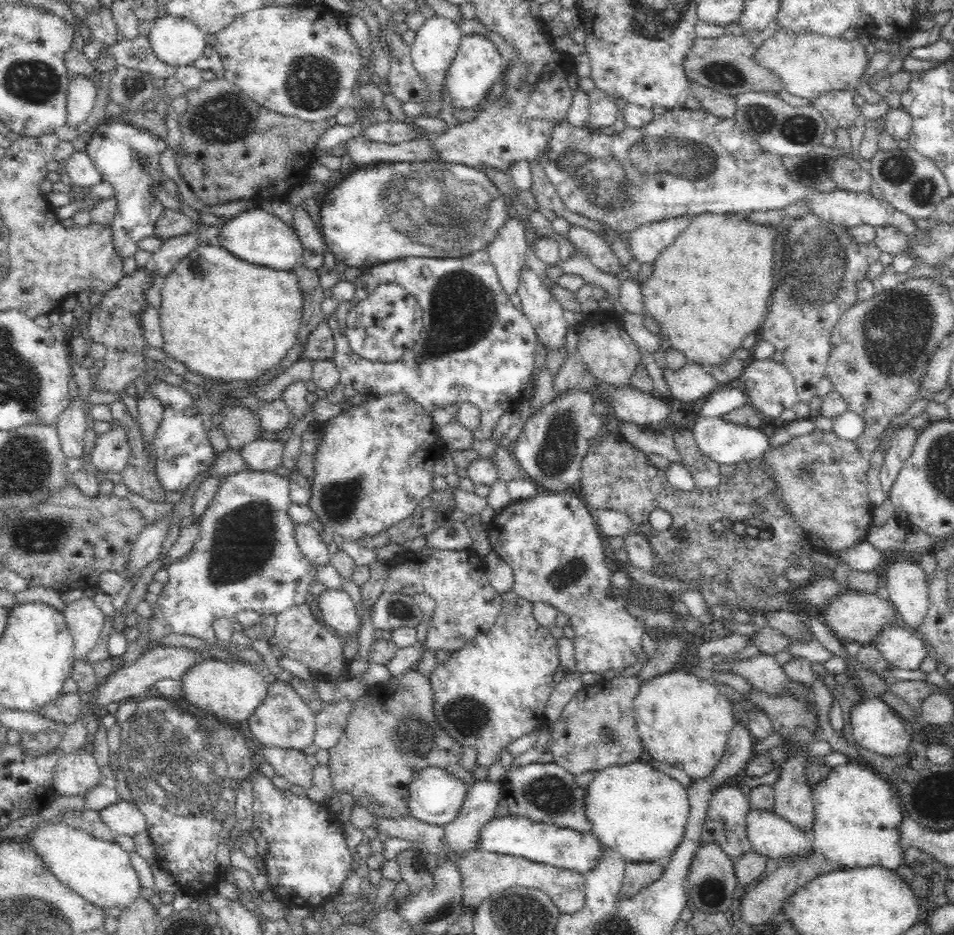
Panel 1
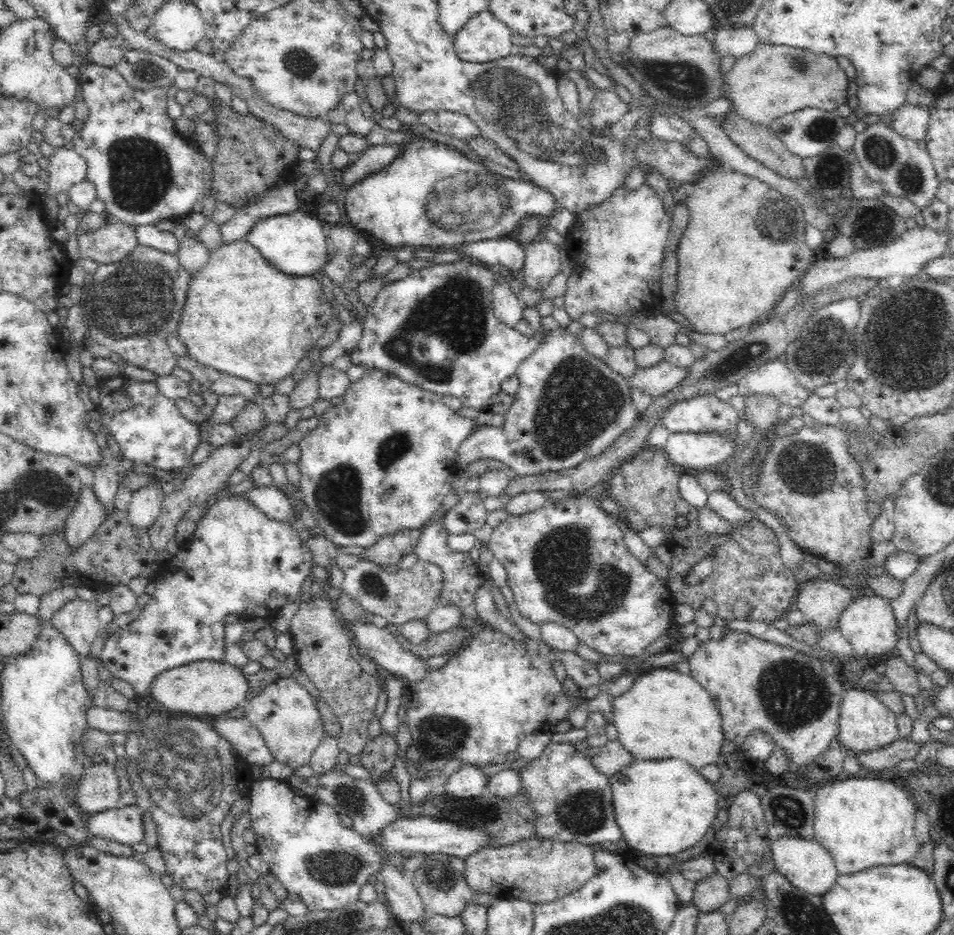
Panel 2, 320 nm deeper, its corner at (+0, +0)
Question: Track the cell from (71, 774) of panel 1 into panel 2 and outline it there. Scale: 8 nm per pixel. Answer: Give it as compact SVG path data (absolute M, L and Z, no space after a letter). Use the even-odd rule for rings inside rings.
M106 762L90 764L79 780L73 797L85 817L122 806L115 766Z

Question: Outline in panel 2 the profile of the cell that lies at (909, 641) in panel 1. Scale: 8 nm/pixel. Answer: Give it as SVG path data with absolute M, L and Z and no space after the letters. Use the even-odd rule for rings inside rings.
M857 592L856 597L850 600L846 604L846 608L842 610L842 614L838 618L838 627L854 647L856 657L874 658L874 656L880 656L884 659L890 654L896 653L898 625L896 625L896 617L894 617L889 600L868 592Z

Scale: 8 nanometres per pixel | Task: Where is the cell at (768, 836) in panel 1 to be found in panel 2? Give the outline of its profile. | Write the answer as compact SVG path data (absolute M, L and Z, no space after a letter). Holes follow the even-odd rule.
M783 836L771 841L771 853L776 870L781 872L800 892L823 897L834 886L837 871L831 854L816 839L806 840L798 836Z

